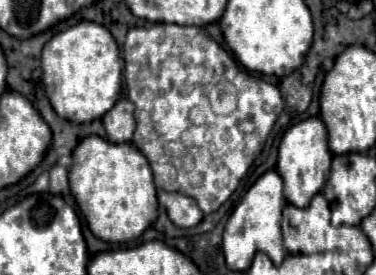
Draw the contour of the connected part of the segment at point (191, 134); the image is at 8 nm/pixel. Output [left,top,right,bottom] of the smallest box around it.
[124,26,284,214]

